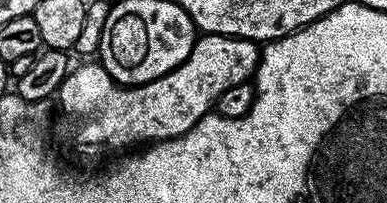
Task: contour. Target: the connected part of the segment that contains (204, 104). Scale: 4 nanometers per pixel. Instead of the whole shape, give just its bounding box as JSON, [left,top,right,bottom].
[57,33,260,158]

